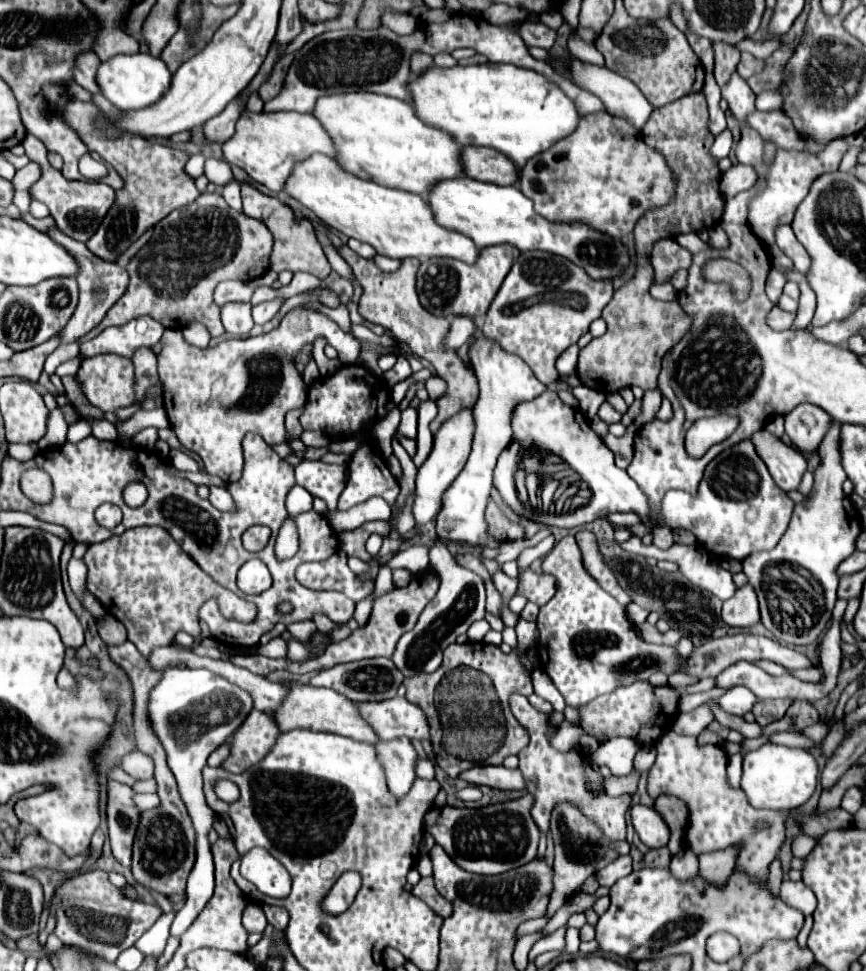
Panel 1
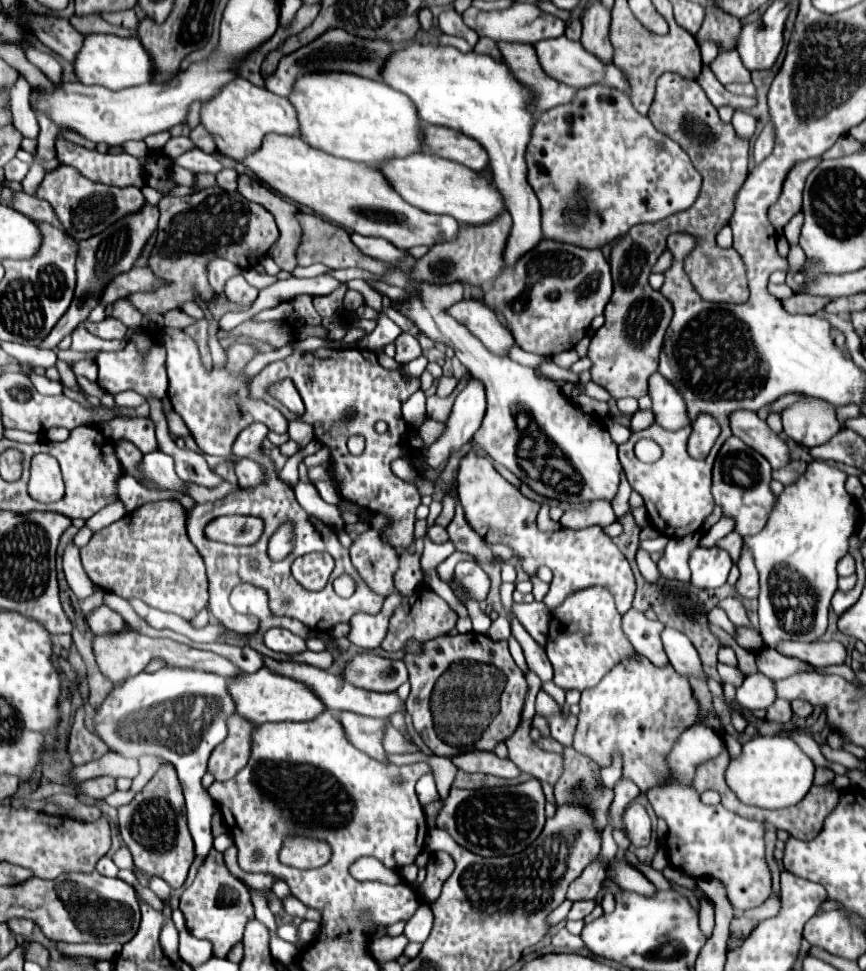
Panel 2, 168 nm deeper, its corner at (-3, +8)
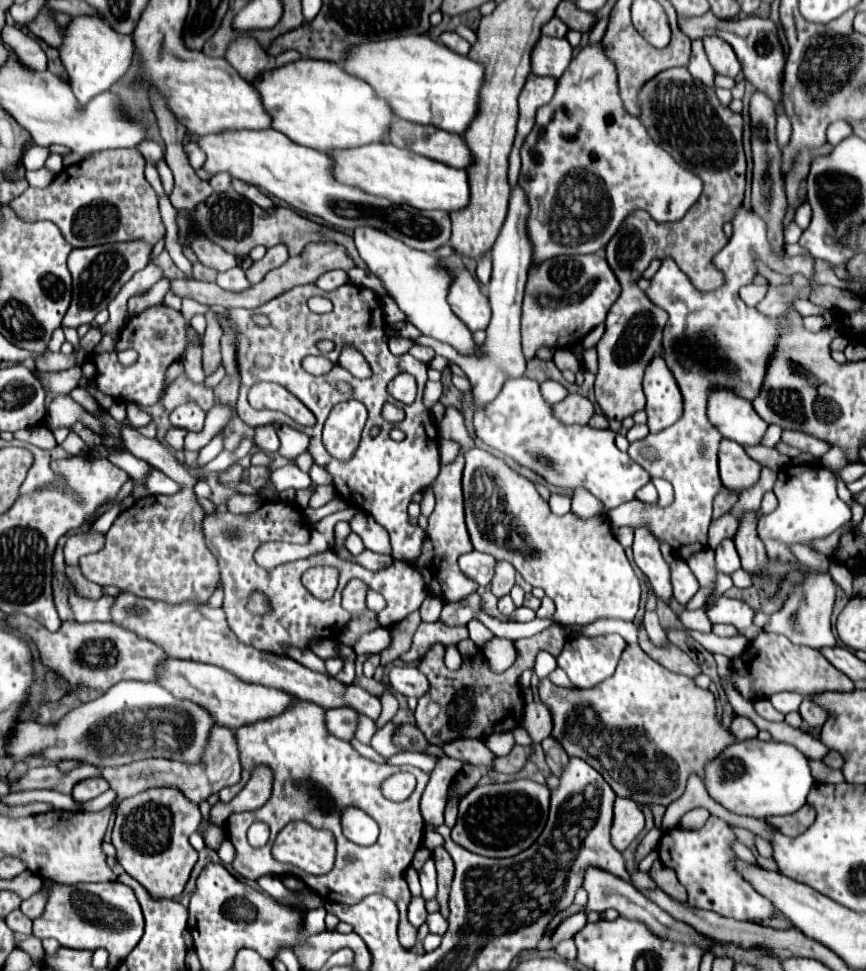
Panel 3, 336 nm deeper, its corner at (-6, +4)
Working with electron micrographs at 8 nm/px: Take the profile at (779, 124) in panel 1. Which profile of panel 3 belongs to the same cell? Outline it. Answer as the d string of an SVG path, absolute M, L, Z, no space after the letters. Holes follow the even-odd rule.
M693 40L693 42L691 42L691 58L689 58L687 70L691 72L693 78L705 82L707 86L713 86L715 70L711 68L711 64L709 64L709 60L707 60L707 56L705 56L703 42L701 42L701 40Z

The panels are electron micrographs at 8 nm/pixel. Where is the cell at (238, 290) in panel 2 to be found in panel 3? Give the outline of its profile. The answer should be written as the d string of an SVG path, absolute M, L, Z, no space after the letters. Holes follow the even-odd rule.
M235 266L235 268L231 268L231 270L225 270L225 272L219 272L215 282L217 282L221 288L231 290L231 292L241 292L241 290L247 290L247 288L251 286L249 280L245 278L245 272L243 272L239 266Z

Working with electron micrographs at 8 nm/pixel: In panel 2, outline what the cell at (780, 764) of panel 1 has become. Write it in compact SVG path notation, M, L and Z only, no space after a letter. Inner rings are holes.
M756 736L742 746L738 762L730 762L726 782L740 802L758 808L786 808L798 804L812 786L814 762L788 736Z

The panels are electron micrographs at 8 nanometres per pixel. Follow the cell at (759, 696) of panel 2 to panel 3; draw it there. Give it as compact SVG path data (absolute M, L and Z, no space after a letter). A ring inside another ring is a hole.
M781 692L781 694L773 694L773 698L769 698L769 700L779 712L789 714L789 712L797 712L799 710L799 704L801 704L803 696L797 694L797 692Z

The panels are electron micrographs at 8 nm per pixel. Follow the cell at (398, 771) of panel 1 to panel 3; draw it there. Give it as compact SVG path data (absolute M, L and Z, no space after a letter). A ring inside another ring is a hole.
M347 706L325 710L325 724L327 724L327 730L333 736L349 742L353 738L353 734L355 734L357 714L351 708L347 708Z

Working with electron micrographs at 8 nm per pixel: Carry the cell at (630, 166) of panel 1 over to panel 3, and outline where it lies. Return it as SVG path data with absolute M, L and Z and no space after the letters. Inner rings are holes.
M601 44L585 46L575 56L565 74L557 80L557 92L551 102L537 110L535 126L521 146L519 184L529 204L527 234L533 248L531 268L555 256L595 254L605 248L625 216L635 210L647 210L657 222L681 220L703 190L703 182L651 142L639 118L625 112L617 90L615 66L605 56Z

